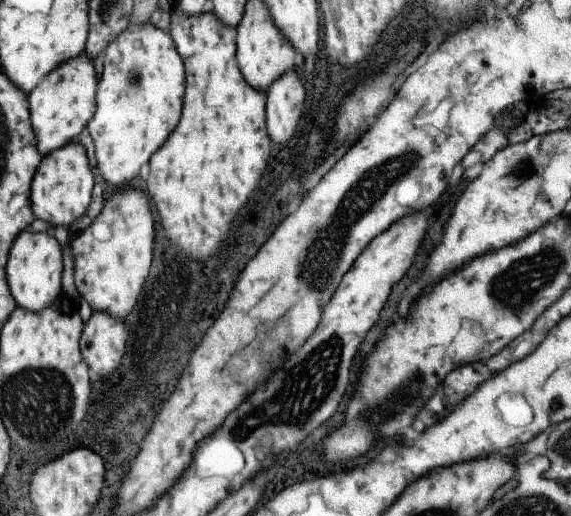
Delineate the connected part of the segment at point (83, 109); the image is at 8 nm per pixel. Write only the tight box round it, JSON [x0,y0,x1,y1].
[27,51,97,157]

